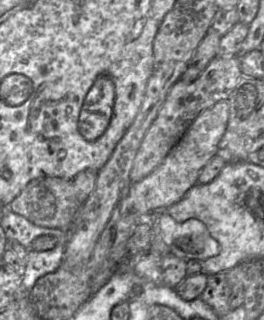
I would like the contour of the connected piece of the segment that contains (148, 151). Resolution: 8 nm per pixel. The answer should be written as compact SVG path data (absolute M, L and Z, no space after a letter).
M217 55L195 80L179 79L169 90L156 118L142 140L130 171L130 181L138 182L155 170L203 111L219 101L229 99L242 76L238 56Z

